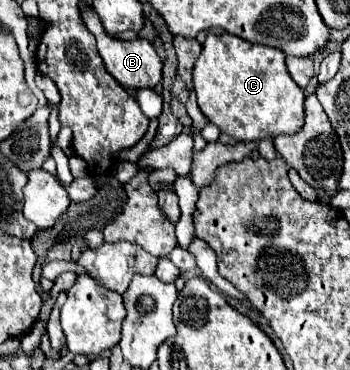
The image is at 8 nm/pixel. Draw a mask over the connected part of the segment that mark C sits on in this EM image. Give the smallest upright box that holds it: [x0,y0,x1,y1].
[193,33,305,141]

